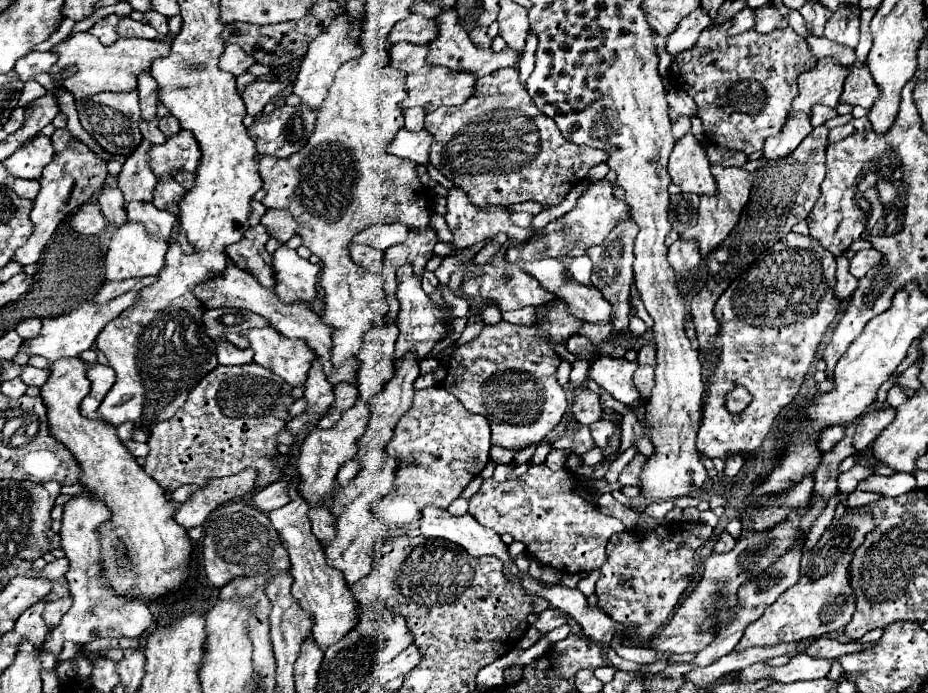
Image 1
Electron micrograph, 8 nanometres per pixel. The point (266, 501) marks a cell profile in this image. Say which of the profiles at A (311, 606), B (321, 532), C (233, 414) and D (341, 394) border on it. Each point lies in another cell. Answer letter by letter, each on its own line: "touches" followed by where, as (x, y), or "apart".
A: touches (285, 503)
B: apart
C: touches (269, 485)
D: apart

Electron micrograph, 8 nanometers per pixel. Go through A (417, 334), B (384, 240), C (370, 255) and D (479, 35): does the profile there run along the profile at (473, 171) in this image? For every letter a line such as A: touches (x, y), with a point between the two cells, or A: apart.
A: apart
B: apart
C: apart
D: apart

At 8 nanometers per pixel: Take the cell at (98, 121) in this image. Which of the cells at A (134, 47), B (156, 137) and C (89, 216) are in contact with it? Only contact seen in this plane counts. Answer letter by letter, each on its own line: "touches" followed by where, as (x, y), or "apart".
A: touches (106, 91)
B: touches (140, 129)
C: apart

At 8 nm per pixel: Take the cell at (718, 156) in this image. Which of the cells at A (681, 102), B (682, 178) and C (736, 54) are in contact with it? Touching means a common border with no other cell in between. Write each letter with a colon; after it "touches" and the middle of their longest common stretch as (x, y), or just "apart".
A: apart
B: touches (707, 157)
C: touches (728, 148)

